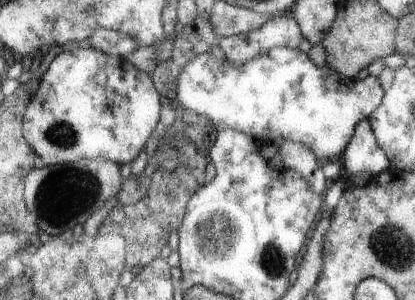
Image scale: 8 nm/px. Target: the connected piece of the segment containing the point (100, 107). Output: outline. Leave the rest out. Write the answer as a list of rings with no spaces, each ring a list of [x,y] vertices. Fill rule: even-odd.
[[[71,45],[69,50],[54,58],[41,77],[40,88],[24,115],[22,132],[45,165],[79,161],[79,158],[103,159],[122,165],[134,160],[144,148],[158,122],[162,106],[160,98],[150,74],[135,70],[125,58],[105,56],[105,52],[95,48]]]

